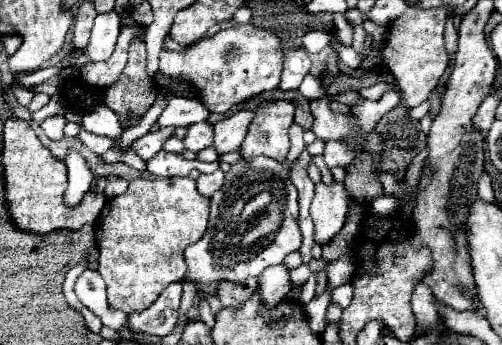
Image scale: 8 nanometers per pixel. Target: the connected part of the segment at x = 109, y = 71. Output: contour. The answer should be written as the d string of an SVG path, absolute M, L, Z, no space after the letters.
M125 26L121 28L121 34L119 34L119 42L115 46L115 52L113 56L107 60L107 62L95 62L95 64L87 64L83 70L81 70L81 78L91 86L91 88L107 88L111 86L119 76L121 76L121 70L125 68L125 62L127 62L127 48L131 44L131 40L135 40L135 30Z

